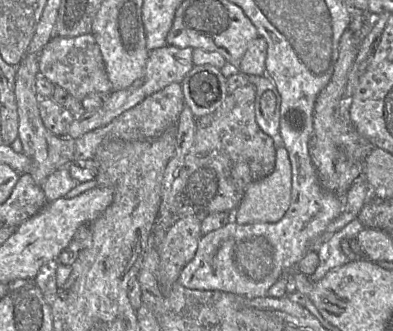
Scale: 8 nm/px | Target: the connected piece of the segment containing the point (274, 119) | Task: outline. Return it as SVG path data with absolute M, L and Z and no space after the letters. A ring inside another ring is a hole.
M248 75L249 83L256 88L255 119L261 130L269 135L276 146L284 146L280 133L281 96L273 83L266 75Z

